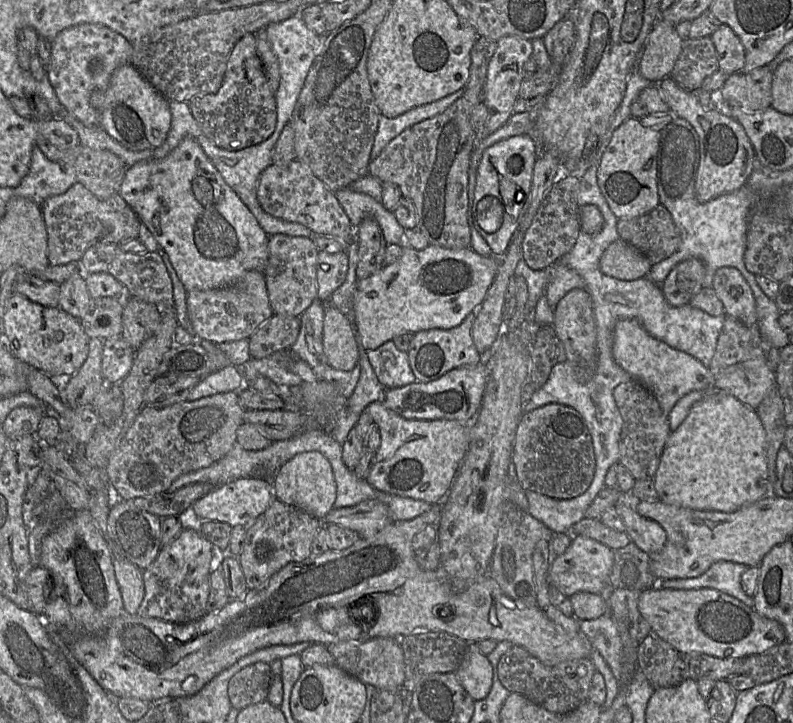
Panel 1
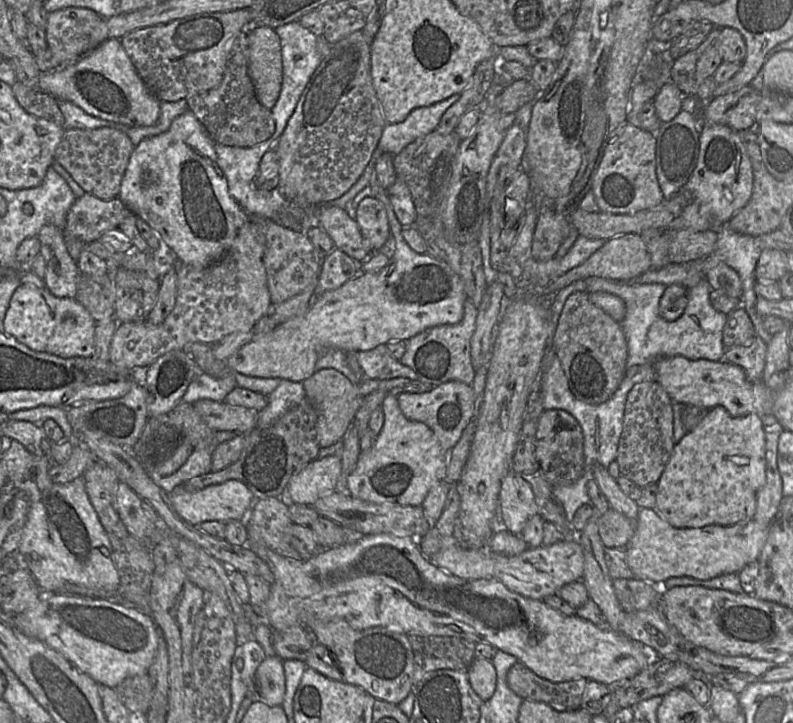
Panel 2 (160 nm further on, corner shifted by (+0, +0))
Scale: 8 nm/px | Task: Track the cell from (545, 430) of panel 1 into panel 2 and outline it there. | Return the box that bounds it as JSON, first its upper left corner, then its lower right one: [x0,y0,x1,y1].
[535,409,585,488]

